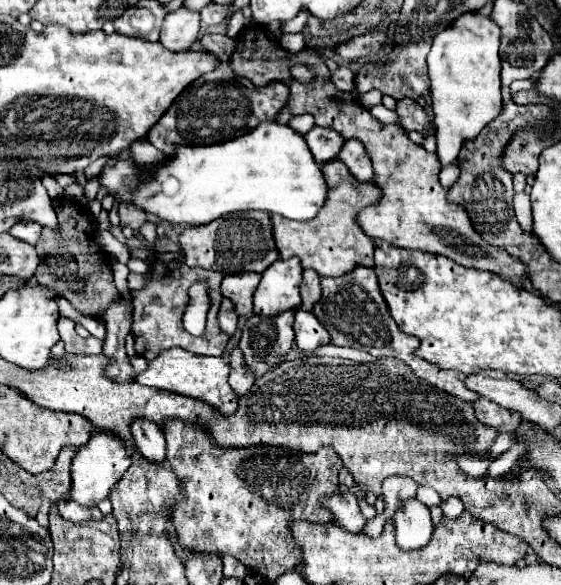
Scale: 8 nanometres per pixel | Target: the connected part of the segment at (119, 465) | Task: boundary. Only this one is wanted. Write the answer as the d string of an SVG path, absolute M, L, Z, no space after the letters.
M102 435L102 437L90 437L86 445L82 445L72 459L72 485L70 485L70 499L86 509L98 507L98 503L108 497L116 481L124 475L124 471L130 467L130 453L124 447L124 443L114 435Z

